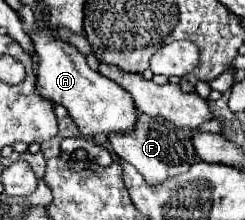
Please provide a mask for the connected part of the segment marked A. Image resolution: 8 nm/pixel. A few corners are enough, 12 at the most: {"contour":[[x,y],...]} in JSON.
{"contour":[[40,24],[36,92],[62,104],[82,136],[130,134],[122,86],[90,70]]}

